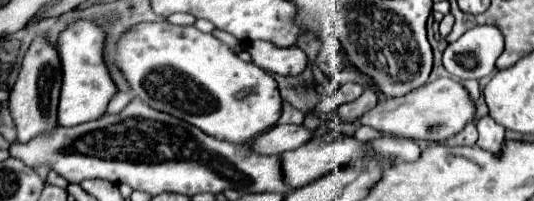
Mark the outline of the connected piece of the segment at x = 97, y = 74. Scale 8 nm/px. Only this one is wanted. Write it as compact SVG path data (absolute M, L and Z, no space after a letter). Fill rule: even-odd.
M77 20L69 24L57 38L57 54L63 68L61 100L59 100L59 120L61 126L77 126L81 122L95 120L105 114L109 100L117 94L117 86L111 80L109 68L105 66L105 30L93 20Z

